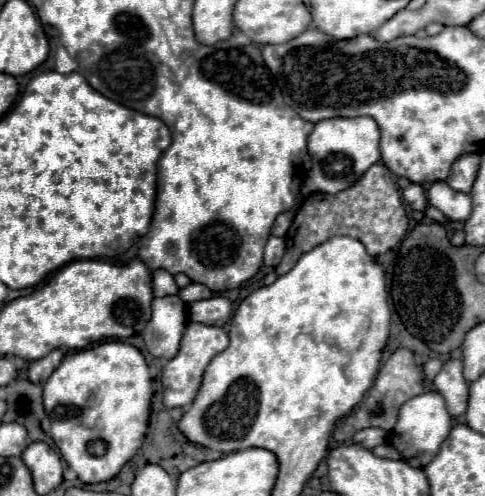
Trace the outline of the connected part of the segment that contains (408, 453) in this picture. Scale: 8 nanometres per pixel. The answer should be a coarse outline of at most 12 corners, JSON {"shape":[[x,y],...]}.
{"shape":[[437,392],[401,406],[389,444],[409,466],[433,460],[451,430]]}

